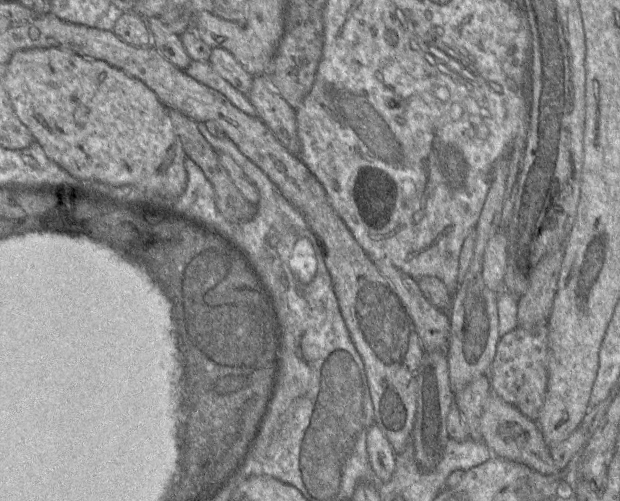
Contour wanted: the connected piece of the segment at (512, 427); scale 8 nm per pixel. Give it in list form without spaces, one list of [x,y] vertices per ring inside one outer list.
[[[493,392],[486,401],[480,427],[483,441],[495,456],[522,463],[541,474],[551,475],[559,472],[536,421],[530,420]]]

